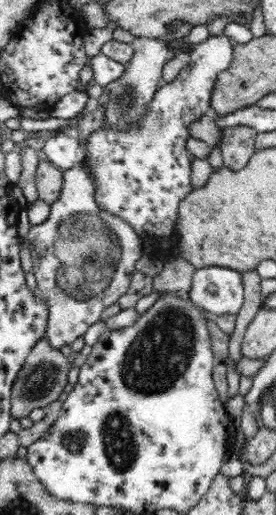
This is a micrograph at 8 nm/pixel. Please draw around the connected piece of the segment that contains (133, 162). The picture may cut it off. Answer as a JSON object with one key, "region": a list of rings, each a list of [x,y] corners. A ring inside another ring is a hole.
{"region":[[[226,35],[210,37],[210,39],[206,39],[206,43],[196,45],[190,53],[192,59],[190,59],[188,67],[184,67],[184,71],[180,71],[180,75],[176,75],[176,79],[172,83],[162,83],[162,87],[152,97],[152,101],[146,105],[146,111],[138,121],[130,123],[126,129],[102,127],[84,145],[86,169],[96,179],[96,203],[104,211],[124,219],[140,235],[140,239],[144,243],[142,245],[144,253],[152,255],[164,263],[168,259],[176,259],[178,253],[160,251],[158,241],[168,239],[170,243],[174,243],[172,249],[178,251],[178,245],[176,245],[176,237],[178,237],[176,225],[180,223],[178,207],[180,207],[180,201],[194,189],[192,161],[196,157],[186,151],[186,141],[192,137],[188,127],[194,121],[198,121],[202,115],[212,113],[212,91],[216,87],[216,79],[218,79],[220,71],[224,71],[232,65],[232,51],[234,51],[232,47],[234,47],[234,39],[230,39]]]}

